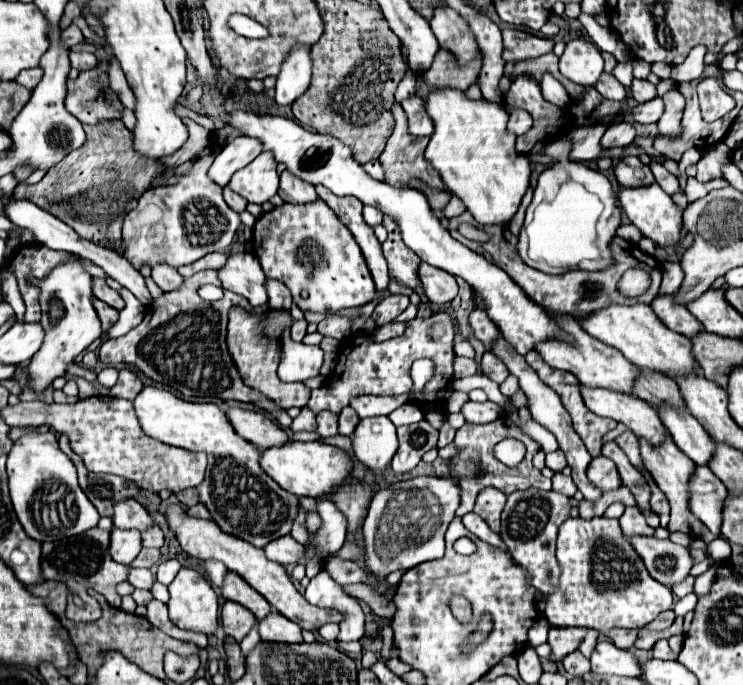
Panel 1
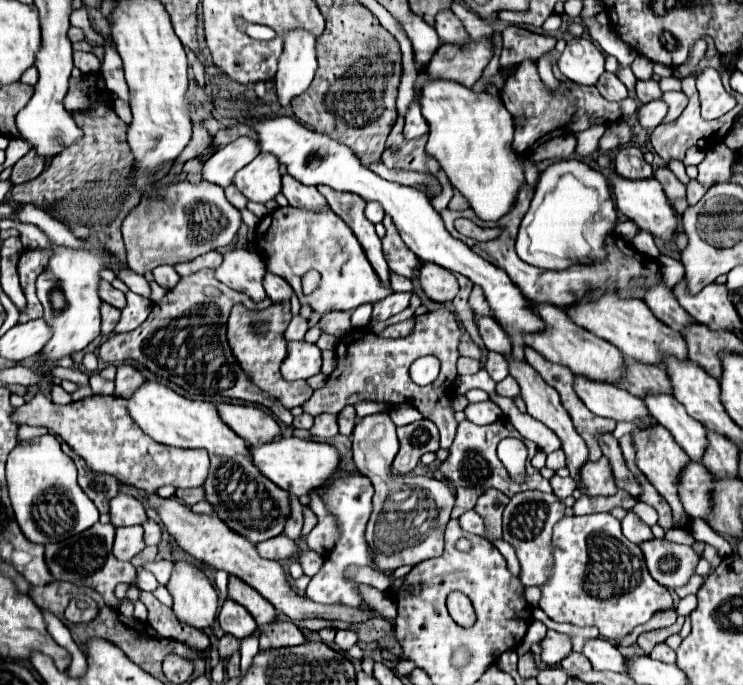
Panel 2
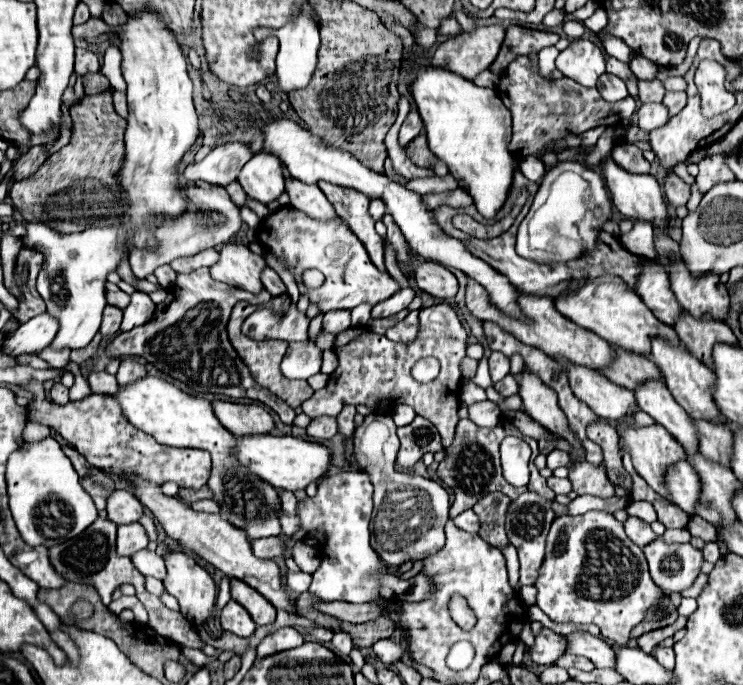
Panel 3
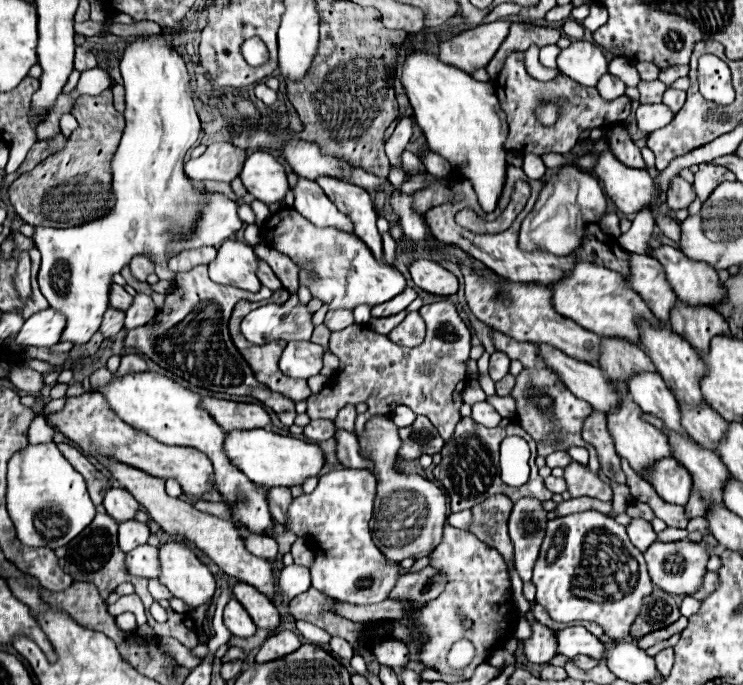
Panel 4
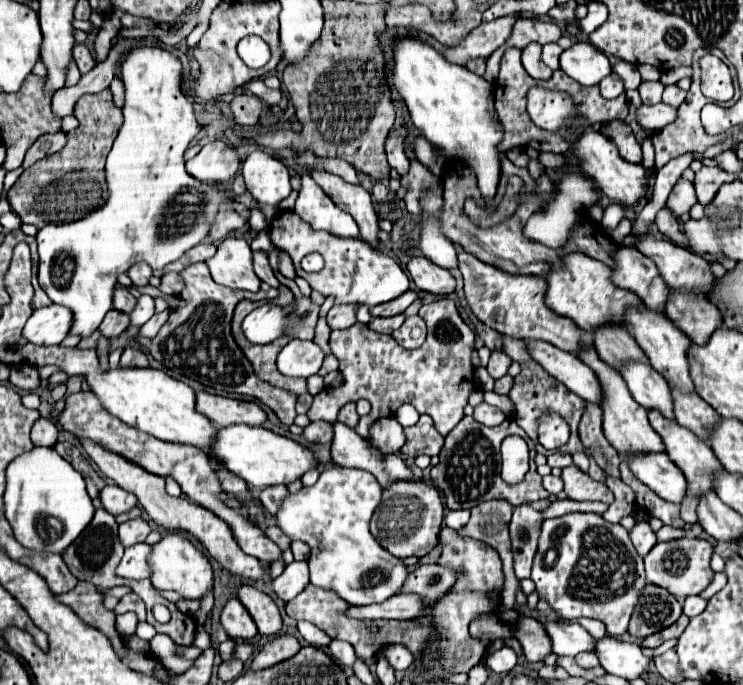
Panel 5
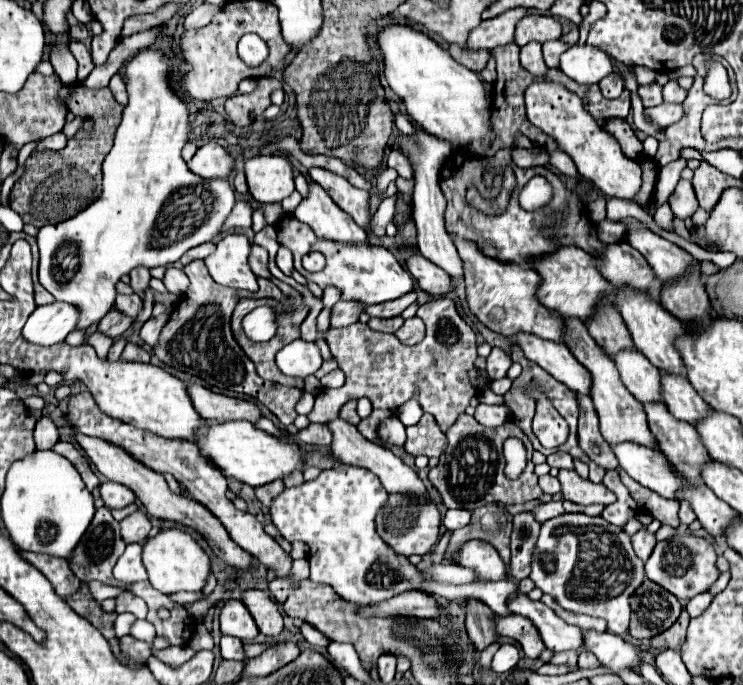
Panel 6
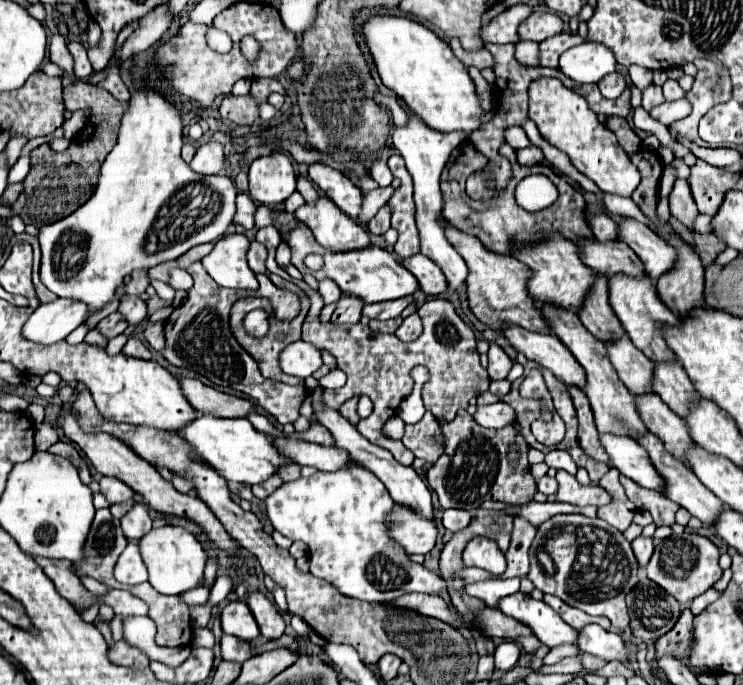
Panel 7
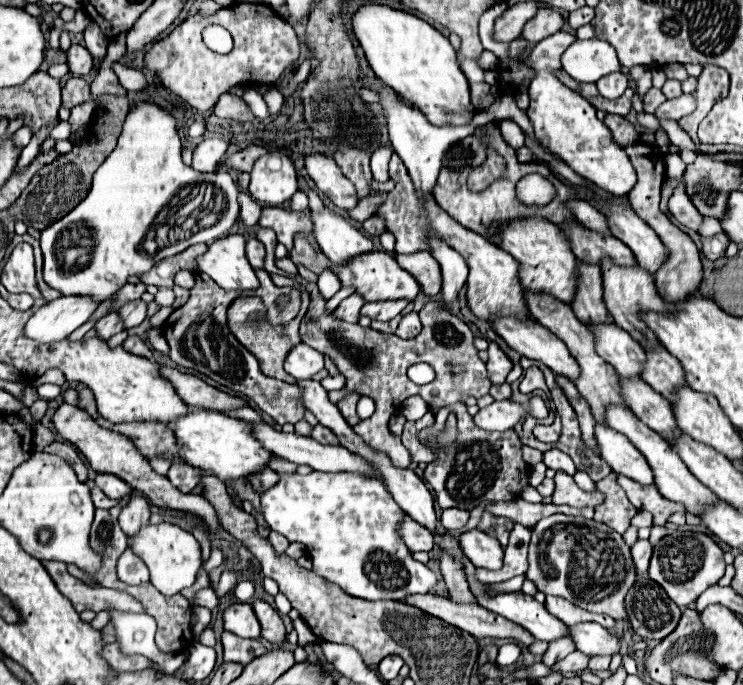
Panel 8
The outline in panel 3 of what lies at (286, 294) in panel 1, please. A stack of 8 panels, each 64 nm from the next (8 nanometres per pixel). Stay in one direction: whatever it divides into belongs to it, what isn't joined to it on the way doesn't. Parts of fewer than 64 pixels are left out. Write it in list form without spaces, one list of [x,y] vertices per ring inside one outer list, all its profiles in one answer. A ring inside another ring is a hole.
[[[264,268],[262,270],[262,276],[260,276],[260,280],[262,280],[262,284],[264,284],[264,288],[272,294],[272,296],[280,296],[280,294],[286,294],[286,286],[282,284],[282,280],[280,280],[280,276],[272,270],[272,268]]]

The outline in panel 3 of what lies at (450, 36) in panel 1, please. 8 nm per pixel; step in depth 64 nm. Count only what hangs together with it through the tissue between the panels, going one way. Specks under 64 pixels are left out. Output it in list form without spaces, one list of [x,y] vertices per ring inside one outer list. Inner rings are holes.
[[[452,16],[442,18],[442,24],[440,24],[438,30],[440,30],[442,36],[458,36],[462,32],[460,26],[458,26],[458,22],[456,22],[456,18],[452,18]]]

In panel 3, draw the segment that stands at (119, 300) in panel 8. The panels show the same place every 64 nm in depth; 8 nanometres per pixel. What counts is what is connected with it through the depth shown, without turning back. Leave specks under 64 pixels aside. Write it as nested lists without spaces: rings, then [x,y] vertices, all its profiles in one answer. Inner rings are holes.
[[[186,188],[186,194],[190,196],[190,210],[184,214],[184,218],[172,220],[172,222],[162,222],[156,230],[158,238],[158,250],[132,250],[130,252],[130,266],[136,278],[146,278],[152,274],[158,266],[168,264],[176,258],[182,256],[192,256],[200,250],[206,248],[216,248],[226,242],[240,230],[242,220],[240,220],[240,208],[230,200],[228,192],[224,188],[214,188],[214,190],[202,190],[202,188]]]

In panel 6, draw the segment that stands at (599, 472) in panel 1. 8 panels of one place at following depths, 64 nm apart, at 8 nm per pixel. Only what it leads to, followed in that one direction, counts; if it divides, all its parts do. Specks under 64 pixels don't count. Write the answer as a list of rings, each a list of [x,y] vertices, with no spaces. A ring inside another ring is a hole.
[[[560,470],[558,480],[562,484],[562,500],[574,504],[612,504],[616,496],[604,484],[592,484],[590,480],[582,480],[574,470]]]

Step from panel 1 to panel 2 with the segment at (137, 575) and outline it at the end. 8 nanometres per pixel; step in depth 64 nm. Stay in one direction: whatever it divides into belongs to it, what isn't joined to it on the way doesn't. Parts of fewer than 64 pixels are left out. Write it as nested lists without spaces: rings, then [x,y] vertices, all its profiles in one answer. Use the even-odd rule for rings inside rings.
[[[138,570],[138,588],[140,588],[140,590],[154,592],[158,586],[160,586],[160,584],[158,584],[158,580],[156,580],[152,574],[148,574],[146,570]]]

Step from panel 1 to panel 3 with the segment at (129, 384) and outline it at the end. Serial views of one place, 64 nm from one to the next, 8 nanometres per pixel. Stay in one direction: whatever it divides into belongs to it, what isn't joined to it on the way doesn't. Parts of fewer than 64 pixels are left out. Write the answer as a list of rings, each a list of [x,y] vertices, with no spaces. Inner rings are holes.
[[[130,358],[122,360],[120,368],[116,372],[116,378],[118,378],[120,386],[124,386],[128,382],[134,382],[136,378],[142,378],[142,376],[146,376],[146,368],[142,364],[138,364],[136,360],[130,360]]]

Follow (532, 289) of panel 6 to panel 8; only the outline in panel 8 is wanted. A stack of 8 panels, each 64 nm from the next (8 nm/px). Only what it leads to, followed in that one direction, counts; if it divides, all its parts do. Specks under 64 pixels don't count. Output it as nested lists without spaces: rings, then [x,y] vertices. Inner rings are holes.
[[[392,156],[390,162],[390,180],[394,182],[394,188],[386,192],[386,200],[378,206],[376,216],[382,216],[386,222],[386,230],[396,236],[396,254],[412,254],[420,250],[430,250],[430,232],[432,236],[438,236],[442,242],[446,242],[450,248],[454,248],[470,266],[470,276],[466,282],[468,288],[468,306],[472,312],[488,320],[492,314],[500,314],[502,310],[516,310],[516,312],[504,312],[504,314],[518,314],[526,320],[532,320],[530,314],[526,312],[526,302],[522,296],[522,286],[518,278],[518,262],[504,250],[500,250],[496,244],[488,242],[480,234],[472,234],[472,230],[460,226],[454,218],[450,218],[432,198],[428,196],[418,196],[416,188],[408,176],[406,166],[398,156]]]

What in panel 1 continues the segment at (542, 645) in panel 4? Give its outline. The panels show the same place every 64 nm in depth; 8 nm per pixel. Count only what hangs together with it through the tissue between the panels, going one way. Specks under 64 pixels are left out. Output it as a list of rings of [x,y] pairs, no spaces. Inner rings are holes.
[[[550,628],[548,632],[548,644],[552,648],[550,660],[560,662],[564,656],[568,656],[578,648],[584,636],[586,636],[586,628],[564,628],[564,630]]]

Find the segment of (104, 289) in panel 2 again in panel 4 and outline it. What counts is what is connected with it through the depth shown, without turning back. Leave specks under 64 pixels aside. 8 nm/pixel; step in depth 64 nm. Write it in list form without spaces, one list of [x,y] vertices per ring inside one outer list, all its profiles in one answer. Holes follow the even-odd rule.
[[[112,284],[112,290],[110,290],[110,306],[116,308],[116,310],[128,310],[130,304],[132,304],[132,296],[118,284]]]

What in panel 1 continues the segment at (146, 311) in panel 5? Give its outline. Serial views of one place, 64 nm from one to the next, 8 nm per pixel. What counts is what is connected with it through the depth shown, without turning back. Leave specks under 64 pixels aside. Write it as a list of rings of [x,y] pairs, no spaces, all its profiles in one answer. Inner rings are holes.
[[[126,288],[120,290],[124,302],[126,302],[126,308],[120,310],[120,318],[118,322],[112,326],[112,330],[108,330],[108,338],[118,338],[118,336],[124,336],[128,330],[136,328],[142,320],[144,320],[144,314],[146,314],[146,306],[142,306],[142,302]]]

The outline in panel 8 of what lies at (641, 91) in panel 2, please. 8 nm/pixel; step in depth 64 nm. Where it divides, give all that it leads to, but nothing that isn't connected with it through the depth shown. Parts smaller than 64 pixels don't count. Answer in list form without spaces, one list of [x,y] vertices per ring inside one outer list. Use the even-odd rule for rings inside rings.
[[[650,88],[650,90],[648,90],[648,94],[644,96],[644,112],[654,114],[654,112],[656,112],[656,108],[658,108],[664,100],[666,100],[666,96],[664,96],[658,88]]]

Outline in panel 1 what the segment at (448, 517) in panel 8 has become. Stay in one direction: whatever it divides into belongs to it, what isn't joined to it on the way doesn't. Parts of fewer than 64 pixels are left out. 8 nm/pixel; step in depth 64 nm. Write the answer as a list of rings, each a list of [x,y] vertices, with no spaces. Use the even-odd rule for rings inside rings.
[[[474,512],[464,514],[464,516],[462,516],[462,524],[466,526],[466,530],[470,530],[470,532],[472,532],[474,536],[478,536],[480,540],[484,540],[484,542],[488,542],[488,544],[492,544],[492,546],[508,552],[508,546],[500,540],[500,536],[498,536],[496,532],[492,532],[492,530],[488,528],[488,524],[486,524],[478,514],[474,514]]]

